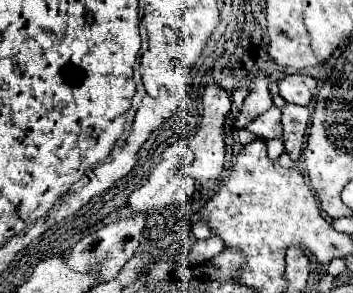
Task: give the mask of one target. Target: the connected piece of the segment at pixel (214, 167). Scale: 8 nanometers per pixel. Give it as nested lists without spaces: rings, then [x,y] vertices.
[[[210,84],[202,92],[202,120],[196,128],[196,132],[190,138],[184,138],[188,142],[188,148],[192,150],[192,162],[188,162],[188,176],[204,182],[204,180],[214,180],[222,172],[224,166],[224,116],[230,112],[230,98],[228,92],[222,90],[216,84]]]

